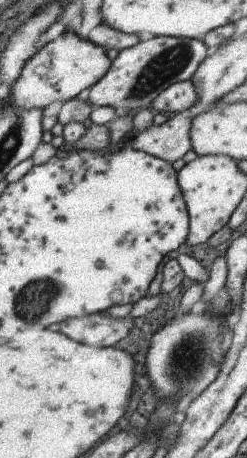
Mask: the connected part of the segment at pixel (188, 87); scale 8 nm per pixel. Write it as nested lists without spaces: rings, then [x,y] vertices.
[[[191,80],[172,84],[167,90],[156,96],[150,109],[154,112],[176,115],[188,110],[197,102],[198,96]]]

